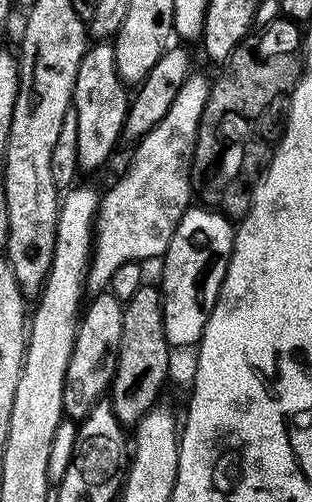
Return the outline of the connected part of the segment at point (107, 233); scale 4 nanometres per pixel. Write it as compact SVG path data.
M191 73L188 81L180 85L180 93L176 93L176 101L172 101L172 109L160 117L160 121L144 138L137 140L134 156L126 167L126 172L101 196L98 205L98 218L94 225L94 246L90 256L90 265L86 272L86 287L94 293L102 293L109 288L112 273L125 263L136 263L157 260L166 254L172 241L172 233L176 233L176 225L180 225L182 215L191 206L190 175L194 165L194 153L200 143L200 124L208 111L212 98L210 94L211 80L198 73Z

